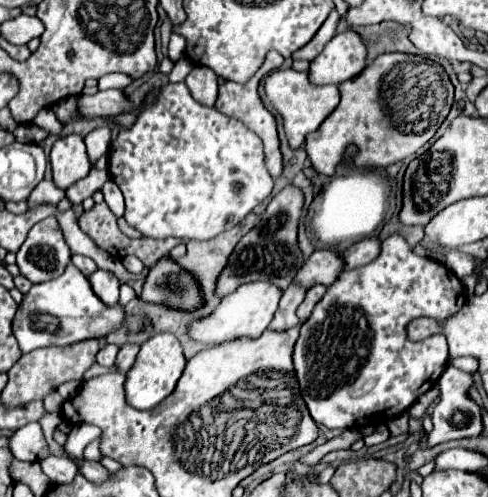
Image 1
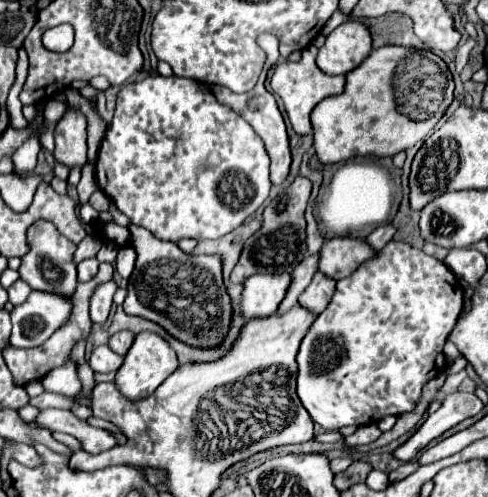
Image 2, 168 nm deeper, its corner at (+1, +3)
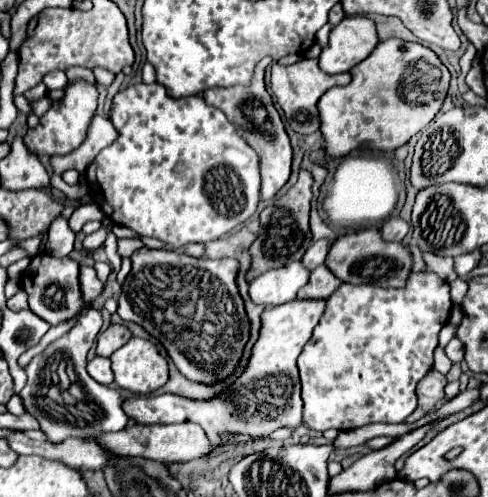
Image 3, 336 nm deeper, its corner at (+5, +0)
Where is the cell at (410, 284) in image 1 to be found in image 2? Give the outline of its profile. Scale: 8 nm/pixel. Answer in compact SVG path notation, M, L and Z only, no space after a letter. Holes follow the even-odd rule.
M390 240L374 258L366 260L364 264L360 264L358 272L352 272L352 276L346 276L344 280L340 280L336 284L336 292L328 304L328 308L318 314L318 318L314 320L312 328L308 328L302 344L300 344L300 352L298 352L298 386L296 386L296 392L298 392L298 398L302 402L302 406L308 410L310 418L320 424L324 430L340 430L344 426L364 426L364 424L372 424L372 422L380 422L384 416L400 416L404 412L410 412L414 408L414 404L418 402L420 398L420 392L422 392L422 386L436 378L438 374L442 374L446 370L446 356L444 356L444 344L450 336L450 332L454 330L456 322L458 322L458 316L460 312L464 310L464 288L460 284L456 284L456 278L454 274L450 272L450 268L424 254L422 250L416 250L412 248L410 244L406 242L398 242L398 240Z

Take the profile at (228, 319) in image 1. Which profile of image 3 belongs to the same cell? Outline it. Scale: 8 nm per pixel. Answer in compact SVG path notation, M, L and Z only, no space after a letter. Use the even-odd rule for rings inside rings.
M302 261L266 271L264 275L250 281L250 297L254 303L274 307L296 299L300 287L304 287L310 279L310 271Z

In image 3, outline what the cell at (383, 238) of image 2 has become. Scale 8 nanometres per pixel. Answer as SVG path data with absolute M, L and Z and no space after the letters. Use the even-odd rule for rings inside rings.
M390 217L382 225L382 237L388 241L402 241L410 231L410 225L400 217Z

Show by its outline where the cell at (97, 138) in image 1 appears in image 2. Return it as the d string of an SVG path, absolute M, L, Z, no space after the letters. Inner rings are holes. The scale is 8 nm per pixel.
M86 162L86 164L82 166L82 178L80 178L80 184L78 184L78 208L80 208L84 202L88 202L90 196L92 196L96 190L98 190L98 184L96 184L96 180L94 180L94 164L92 164L92 162Z

